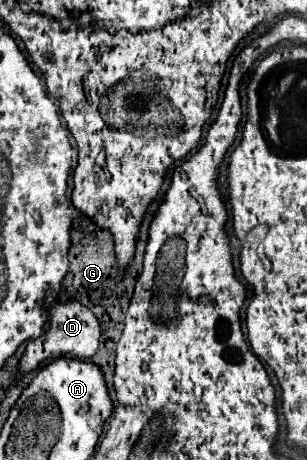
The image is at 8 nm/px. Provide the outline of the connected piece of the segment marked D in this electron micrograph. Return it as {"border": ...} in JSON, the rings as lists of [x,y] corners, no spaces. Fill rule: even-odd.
{"border":[[[68,302],[68,304],[58,304],[50,308],[50,328],[44,336],[40,336],[38,340],[28,342],[26,352],[20,360],[20,370],[22,372],[30,372],[34,370],[42,360],[48,358],[58,358],[62,354],[74,354],[74,358],[82,358],[88,360],[96,354],[98,350],[98,340],[100,340],[100,324],[96,320],[96,316],[82,304],[78,302]]]}

